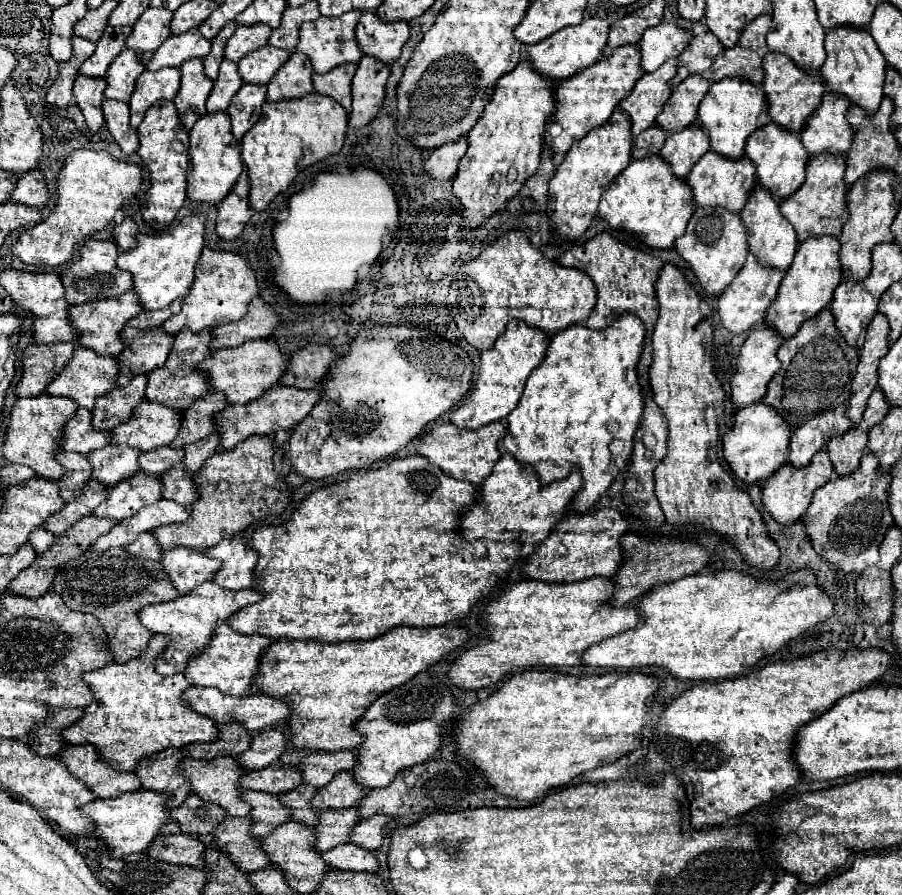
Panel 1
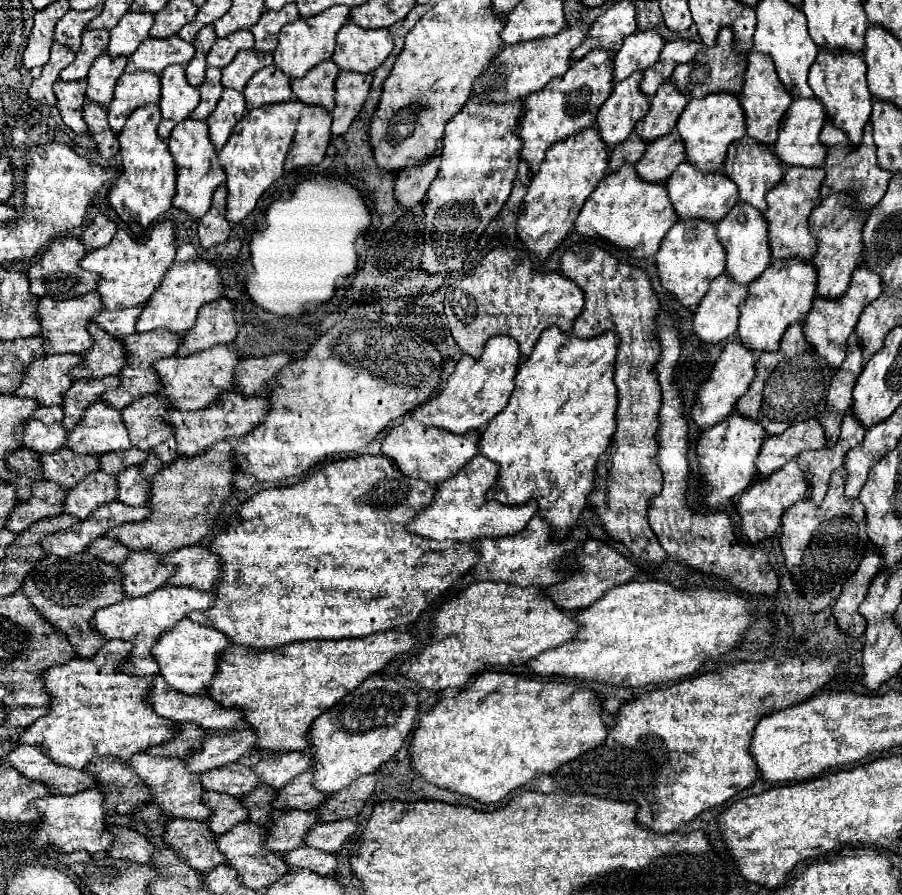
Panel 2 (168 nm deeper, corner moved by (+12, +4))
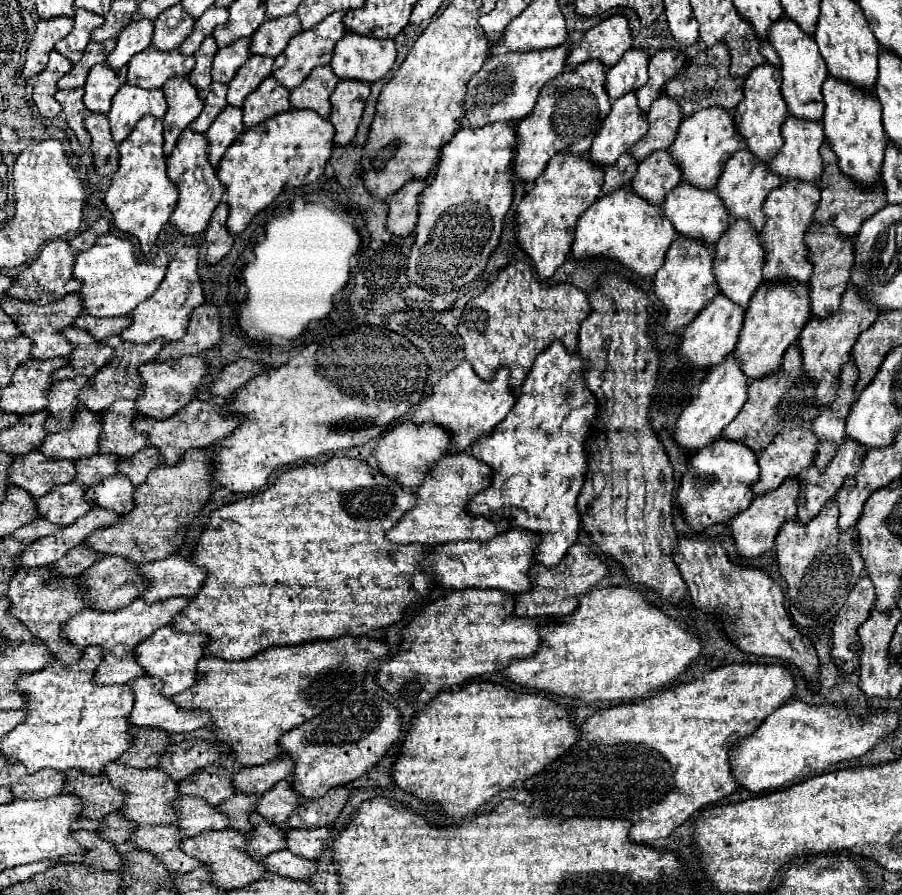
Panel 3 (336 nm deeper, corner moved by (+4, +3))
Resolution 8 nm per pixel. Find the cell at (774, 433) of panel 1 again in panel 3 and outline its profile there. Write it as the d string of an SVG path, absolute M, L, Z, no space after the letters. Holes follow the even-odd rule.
M718 438L716 442L698 450L690 460L690 470L684 474L682 488L678 492L678 502L692 532L702 532L708 526L726 522L734 514L742 512L754 498L752 486L756 484L758 474L758 454L742 442ZM692 478L698 480L698 494L692 494Z

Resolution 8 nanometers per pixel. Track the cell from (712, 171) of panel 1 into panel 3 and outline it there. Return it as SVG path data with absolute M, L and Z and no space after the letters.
M682 180L674 190L668 192L664 204L664 216L674 224L674 228L690 238L700 238L708 244L716 244L718 238L726 232L728 228L728 210L724 210L724 202L720 202L720 198L716 198L716 188L712 190L704 190L698 188L686 180Z

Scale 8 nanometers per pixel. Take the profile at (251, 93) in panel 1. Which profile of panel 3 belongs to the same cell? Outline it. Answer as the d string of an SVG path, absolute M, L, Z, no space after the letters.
M228 104L206 132L206 138L210 142L210 162L214 168L218 168L218 162L224 156L226 148L238 138L240 132L244 132L242 110Z

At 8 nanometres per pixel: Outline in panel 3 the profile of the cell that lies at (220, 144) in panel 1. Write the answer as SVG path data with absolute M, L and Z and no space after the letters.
M190 128L180 134L172 156L168 158L168 176L178 184L180 196L176 210L170 216L170 224L174 224L182 234L200 234L206 230L208 220L214 208L224 200L226 186L218 182L216 168L208 162L208 140L200 132L192 132Z

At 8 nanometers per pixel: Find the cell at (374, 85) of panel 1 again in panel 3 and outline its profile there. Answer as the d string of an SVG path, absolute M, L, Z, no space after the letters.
M338 82L334 94L330 96L332 102L330 122L336 128L334 136L336 144L344 146L350 144L350 140L354 138L368 96L370 84L366 82Z

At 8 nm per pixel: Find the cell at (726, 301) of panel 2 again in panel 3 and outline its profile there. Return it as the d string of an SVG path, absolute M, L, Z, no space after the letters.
M718 294L684 330L682 334L682 344L678 348L678 354L682 354L684 360L694 362L696 366L714 366L720 364L728 354L732 354L736 350L738 344L738 336L742 330L742 322L744 322L744 314L746 310L740 308L740 304L732 302L730 298L726 298L724 294Z

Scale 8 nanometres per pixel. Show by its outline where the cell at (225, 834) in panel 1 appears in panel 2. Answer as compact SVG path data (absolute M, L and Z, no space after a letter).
M168 819L164 827L164 843L192 869L208 873L208 869L224 863L224 855L214 843L216 837L204 821Z

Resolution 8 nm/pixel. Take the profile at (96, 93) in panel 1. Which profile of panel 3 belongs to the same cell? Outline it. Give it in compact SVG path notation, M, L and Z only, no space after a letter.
M74 88L74 90L58 90L56 92L56 100L62 106L62 112L66 116L68 126L74 130L74 134L78 136L80 144L84 148L90 146L92 138L88 134L88 130L84 128L84 118L86 118L86 106L82 102L84 96L84 88Z

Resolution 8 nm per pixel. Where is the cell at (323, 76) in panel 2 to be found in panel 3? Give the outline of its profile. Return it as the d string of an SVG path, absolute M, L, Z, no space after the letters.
M316 66L316 70L312 70L312 74L292 90L290 94L292 108L310 108L318 112L322 118L328 118L332 112L330 96L338 82L340 78L332 74L330 66Z

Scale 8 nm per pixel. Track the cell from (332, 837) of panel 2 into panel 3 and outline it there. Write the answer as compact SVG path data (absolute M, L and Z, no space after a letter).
M316 828L316 830L288 830L286 838L288 838L288 850L316 860L326 848L328 848L328 840L332 836L332 828Z

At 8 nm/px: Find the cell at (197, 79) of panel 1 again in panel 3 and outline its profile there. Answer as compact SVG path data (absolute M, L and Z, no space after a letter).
M170 78L164 84L164 94L168 102L164 116L164 154L170 156L180 132L200 116L202 100L188 78Z

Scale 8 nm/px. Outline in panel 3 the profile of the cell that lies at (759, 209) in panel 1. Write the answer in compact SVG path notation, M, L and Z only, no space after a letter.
M732 222L716 244L716 282L720 286L720 292L732 298L732 302L746 308L752 294L762 284L762 268L764 268L762 232L756 232L752 224Z

